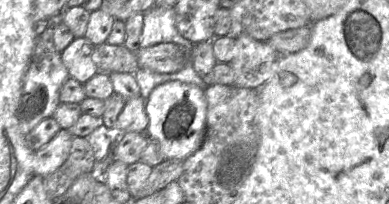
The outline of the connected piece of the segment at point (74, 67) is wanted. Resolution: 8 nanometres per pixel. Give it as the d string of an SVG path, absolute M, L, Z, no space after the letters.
M83 36L74 38L61 52L61 59L68 70L69 77L84 84L99 71L93 60L94 49L95 46Z

